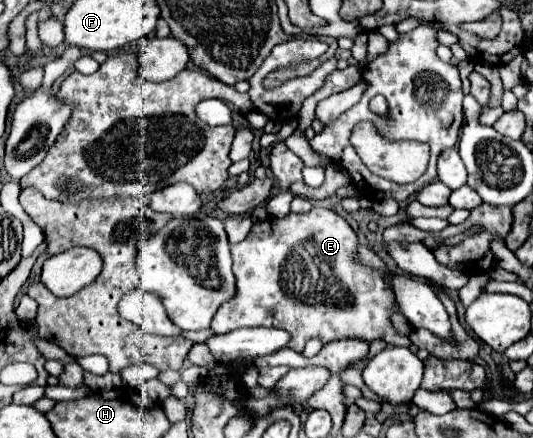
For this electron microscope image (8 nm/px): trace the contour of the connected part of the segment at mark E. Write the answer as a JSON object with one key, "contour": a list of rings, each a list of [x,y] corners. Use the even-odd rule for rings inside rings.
{"contour":[[[313,208],[307,214],[289,214],[287,218],[267,218],[265,222],[255,222],[247,238],[231,248],[237,292],[233,300],[215,312],[211,330],[219,334],[255,326],[281,328],[289,332],[291,340],[287,348],[295,352],[303,352],[309,338],[319,338],[323,344],[341,338],[357,338],[365,342],[383,340],[387,346],[409,348],[409,338],[399,334],[391,324],[391,314],[397,306],[389,284],[385,284],[385,274],[359,262],[357,250],[359,238],[355,230],[345,222],[345,218],[327,208]]]}

